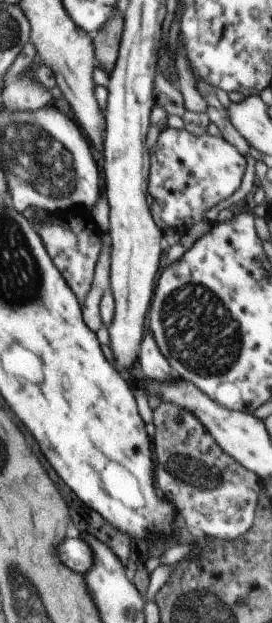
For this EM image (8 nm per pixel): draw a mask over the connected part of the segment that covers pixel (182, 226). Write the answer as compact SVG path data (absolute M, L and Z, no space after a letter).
M185 129L160 131L156 146L150 150L147 190L154 199L150 208L156 225L164 231L174 228L183 234L203 220L204 212L228 199L240 187L246 158L220 135L196 137Z

